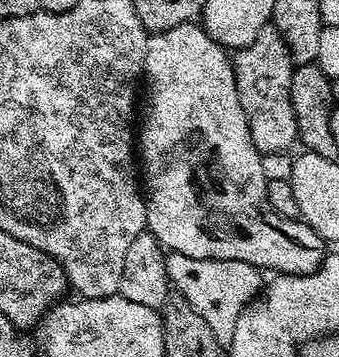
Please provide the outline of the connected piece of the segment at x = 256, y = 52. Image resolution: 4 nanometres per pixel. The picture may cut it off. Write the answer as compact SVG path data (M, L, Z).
M276 31L259 34L255 43L232 54L235 87L239 93L239 103L243 105L243 115L247 115L247 127L255 147L263 155L285 153L298 144L297 120L291 107L291 75L295 62Z

